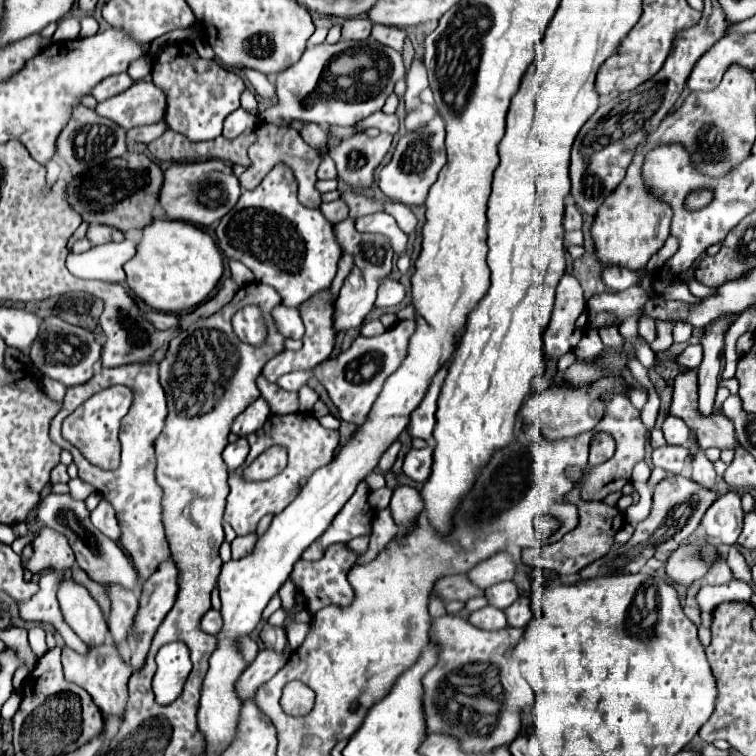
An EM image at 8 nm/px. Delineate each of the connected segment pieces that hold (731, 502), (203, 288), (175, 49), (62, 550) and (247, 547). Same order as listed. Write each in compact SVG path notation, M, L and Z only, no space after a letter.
M728 491L720 495L702 519L702 531L714 539L716 543L732 545L736 543L744 521L744 509L740 503L740 495L736 491Z
M158 219L144 227L138 251L124 265L128 287L158 311L178 313L204 303L224 273L224 255L214 239L192 223Z
M178 41L164 47L154 59L152 77L154 85L164 91L168 101L168 127L186 135L190 141L210 141L222 135L222 123L226 115L240 107L240 95L246 89L240 75L220 67L216 61L200 59L194 45L188 41Z
M44 527L42 533L32 543L34 555L26 563L32 573L42 573L50 567L54 569L70 569L74 565L74 551L68 545L68 539L50 527Z
M254 533L252 535L244 535L244 537L236 537L232 541L232 559L242 559L242 557L250 555L250 551L256 545L256 539L258 537Z

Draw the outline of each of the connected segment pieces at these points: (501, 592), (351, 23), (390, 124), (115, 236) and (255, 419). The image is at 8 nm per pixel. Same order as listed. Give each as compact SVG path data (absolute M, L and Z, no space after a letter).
M504 581L500 585L492 585L486 589L486 599L490 605L498 609L508 609L518 599L518 589L514 581Z
M354 17L344 21L342 25L342 39L352 39L352 41L360 41L360 39L368 39L372 33L372 21L370 19L362 19L362 17Z
M378 111L374 115L370 115L368 119L364 119L362 123L356 125L358 131L366 129L366 127L378 127L380 131L388 131L388 133L396 133L398 131L398 117L396 115L388 115L384 111Z
M90 225L88 229L88 235L86 235L94 245L102 245L102 243L108 243L108 241L122 241L124 239L124 233L114 229L114 227L108 227L108 225Z
M258 397L248 409L244 409L244 411L234 419L234 423L232 423L232 433L240 435L240 437L246 437L246 435L258 431L258 429L264 425L264 421L268 419L268 415L270 415L268 403L266 403L262 397Z

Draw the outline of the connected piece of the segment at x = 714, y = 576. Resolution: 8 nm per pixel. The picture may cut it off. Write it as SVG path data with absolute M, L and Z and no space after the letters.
M722 545L720 549L722 549L722 559L716 565L710 567L710 571L706 575L706 583L708 585L724 585L724 583L730 583L734 579L732 569L726 565L726 551L728 551L728 547Z

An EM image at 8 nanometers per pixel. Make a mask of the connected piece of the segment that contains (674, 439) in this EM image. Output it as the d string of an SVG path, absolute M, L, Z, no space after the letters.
M672 415L666 417L662 431L664 431L664 437L670 445L684 445L690 437L690 429L686 427L686 423L678 417L672 417Z

